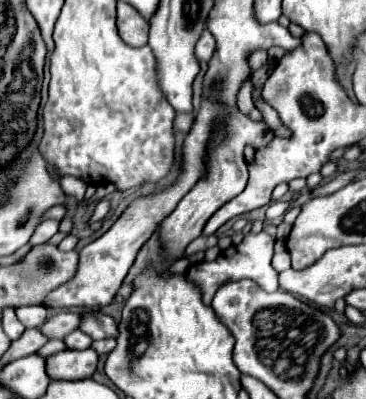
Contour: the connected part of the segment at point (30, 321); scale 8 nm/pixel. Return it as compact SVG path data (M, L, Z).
M28 305L28 307L18 307L16 315L24 327L40 327L46 321L48 311L44 305Z

